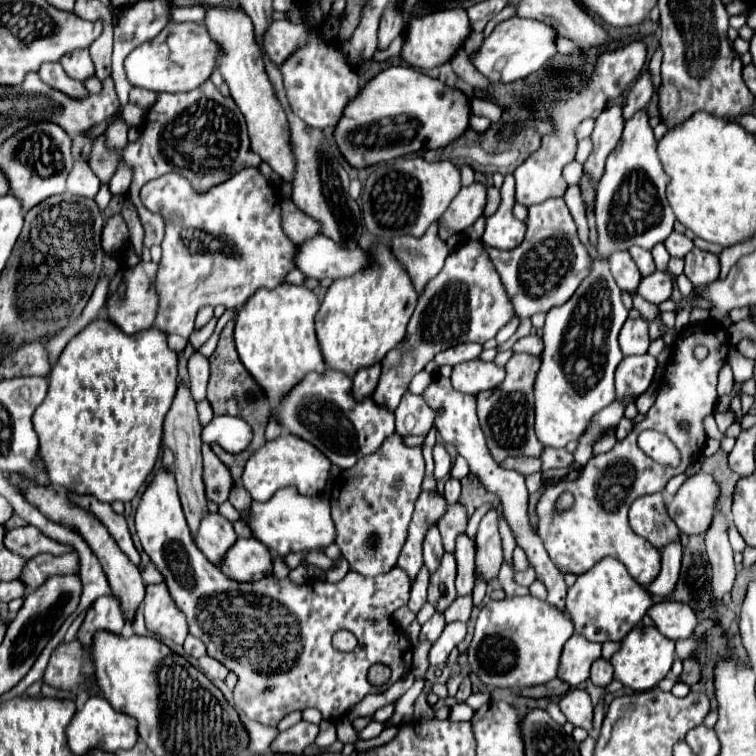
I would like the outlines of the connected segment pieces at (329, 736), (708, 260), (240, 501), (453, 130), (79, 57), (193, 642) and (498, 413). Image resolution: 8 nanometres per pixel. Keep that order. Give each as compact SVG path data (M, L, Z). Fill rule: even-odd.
M323 720L319 726L321 726L321 730L319 730L319 736L317 736L315 744L321 746L321 748L331 746L337 740L337 736L335 736L335 724L331 720Z
M693 248L685 256L685 276L693 282L693 286L707 286L717 280L719 274L719 258L711 252Z
M236 485L230 492L228 501L240 512L246 511L251 505L250 494L240 485Z
M391 66L369 80L349 102L337 124L335 140L351 166L367 168L405 154L445 148L469 128L469 120L471 100L465 92L419 70Z
M73 50L71 54L65 54L59 62L61 62L63 70L75 80L85 80L87 76L91 76L95 72L87 50Z
M191 634L187 636L187 640L185 640L183 648L185 648L185 652L187 652L187 654L191 654L193 658L201 658L203 654L207 654L207 648L203 646L203 642L201 642L199 638L191 636Z
M513 354L505 366L507 368L505 380L497 388L477 396L477 414L481 420L481 430L487 438L489 454L497 462L503 462L507 456L519 456L519 454L539 456L543 448L533 430L533 382L539 364L541 364L539 356ZM491 428L493 428L493 438L491 438Z

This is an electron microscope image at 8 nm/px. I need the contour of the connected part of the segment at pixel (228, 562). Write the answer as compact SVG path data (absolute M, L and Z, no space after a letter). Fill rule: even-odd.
M239 538L223 558L223 574L237 582L261 580L273 572L273 556L257 538Z

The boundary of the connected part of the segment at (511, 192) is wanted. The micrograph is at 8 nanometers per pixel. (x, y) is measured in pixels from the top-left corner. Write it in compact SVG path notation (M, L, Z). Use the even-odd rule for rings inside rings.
M507 174L501 186L499 210L487 218L487 226L483 232L483 242L487 246L511 250L523 242L527 226L525 222L513 216L513 206L515 206L515 178L513 174Z

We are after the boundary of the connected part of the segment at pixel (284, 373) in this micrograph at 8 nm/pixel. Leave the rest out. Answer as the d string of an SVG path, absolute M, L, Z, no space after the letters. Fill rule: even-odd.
M281 284L273 290L259 288L235 318L235 348L249 370L249 374L259 382L271 400L271 410L279 404L279 398L297 384L307 372L325 372L323 356L315 338L313 318L319 310L317 296L305 286Z

